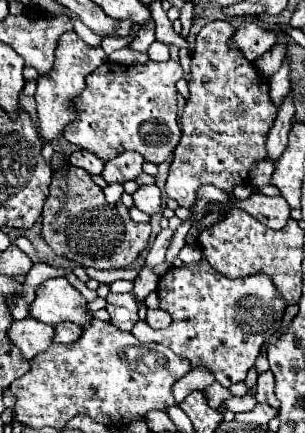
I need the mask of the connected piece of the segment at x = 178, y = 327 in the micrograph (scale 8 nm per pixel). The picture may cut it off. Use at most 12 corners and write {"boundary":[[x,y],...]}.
{"boundary":[[207,261],[159,279],[167,329],[137,321],[227,389],[279,329],[283,299],[259,273]]}

